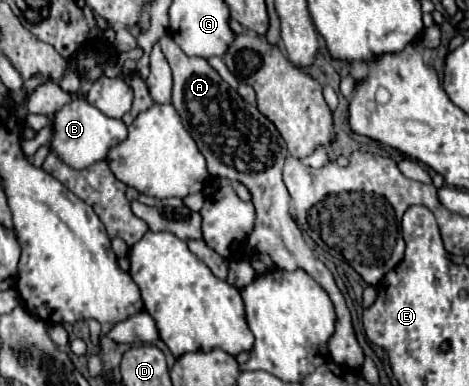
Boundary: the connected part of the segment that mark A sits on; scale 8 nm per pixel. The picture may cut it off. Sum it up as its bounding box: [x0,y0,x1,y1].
[159,34,363,368]

